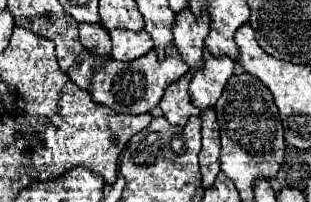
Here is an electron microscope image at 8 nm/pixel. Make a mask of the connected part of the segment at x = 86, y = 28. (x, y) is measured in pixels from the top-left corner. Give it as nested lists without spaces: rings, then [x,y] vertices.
[[[80,24],[80,38],[82,44],[90,50],[96,50],[96,54],[110,54],[110,34],[104,26],[98,24]]]

